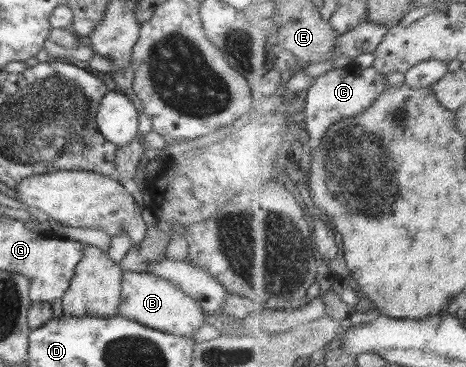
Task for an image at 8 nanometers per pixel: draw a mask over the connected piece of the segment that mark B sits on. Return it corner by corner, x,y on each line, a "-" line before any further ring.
122,271
117,314
151,330
192,339
194,332
204,323
205,312
178,287
163,278
148,272

